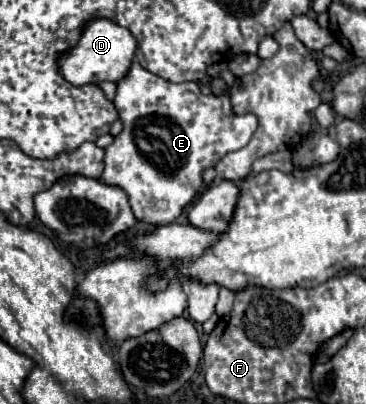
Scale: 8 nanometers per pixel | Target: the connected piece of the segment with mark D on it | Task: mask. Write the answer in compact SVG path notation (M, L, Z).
M93 19L83 27L77 45L59 53L57 67L59 67L59 73L73 85L101 83L101 81L115 83L127 73L135 57L135 49L137 49L137 41L125 27L109 19Z

